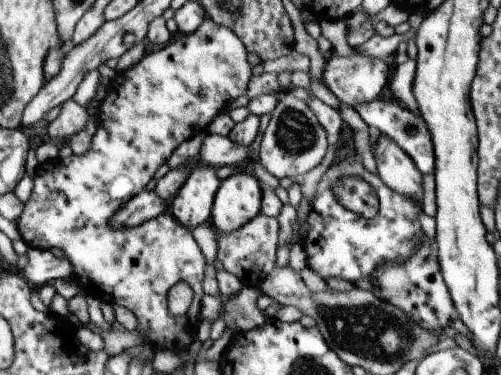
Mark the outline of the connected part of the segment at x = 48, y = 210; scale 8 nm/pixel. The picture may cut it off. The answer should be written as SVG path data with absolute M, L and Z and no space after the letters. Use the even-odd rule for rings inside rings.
M205 17L201 25L199 25L192 34L181 34L180 38L171 41L171 43L165 45L163 49L153 51L153 53L145 53L144 56L129 69L117 71L115 76L106 85L105 97L101 100L101 103L99 103L94 113L94 117L96 118L96 130L91 138L89 149L83 155L76 156L72 153L66 158L56 158L52 163L39 166L35 172L33 187L28 200L23 203L23 213L17 221L21 237L31 248L49 250L53 249L53 247L57 247L57 249L63 251L64 256L72 265L72 277L75 277L75 283L73 284L77 287L78 291L83 292L83 295L94 297L98 299L101 304L113 305L116 303L118 306L123 306L125 309L131 311L136 319L136 331L144 334L144 339L147 341L147 344L151 345L153 350L160 348L167 349L167 351L173 353L186 352L189 345L203 335L204 330L200 317L200 301L204 294L201 282L206 267L205 258L198 248L198 245L195 243L190 230L183 227L168 210L161 212L159 215L153 217L153 219L135 226L134 228L115 230L114 228L110 228L106 223L110 222L111 214L114 214L114 211L118 210L122 206L122 203L125 203L135 194L143 191L143 187L149 183L149 179L153 177L153 173L155 173L157 167L166 163L166 159L182 141L189 139L192 135L197 135L199 132L207 133L207 124L217 115L217 113L221 111L231 99L235 99L239 97L239 95L245 94L247 81L249 81L249 77L251 76L250 66L246 60L247 52L241 40L228 27L220 26L212 19ZM178 281L187 283L194 294L187 311L183 315L173 317L169 315L167 311L166 297L169 288Z

